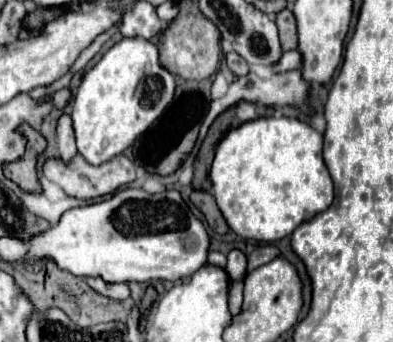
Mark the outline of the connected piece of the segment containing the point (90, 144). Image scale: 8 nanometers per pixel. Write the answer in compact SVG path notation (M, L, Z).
M145 39L119 41L103 55L103 59L93 69L89 69L85 73L85 77L77 89L71 119L73 119L79 155L91 165L103 165L103 163L111 161L113 157L121 155L165 111L165 107L173 99L173 93L175 93L175 79L167 69L163 69L159 65L157 47L153 43L149 43Z

